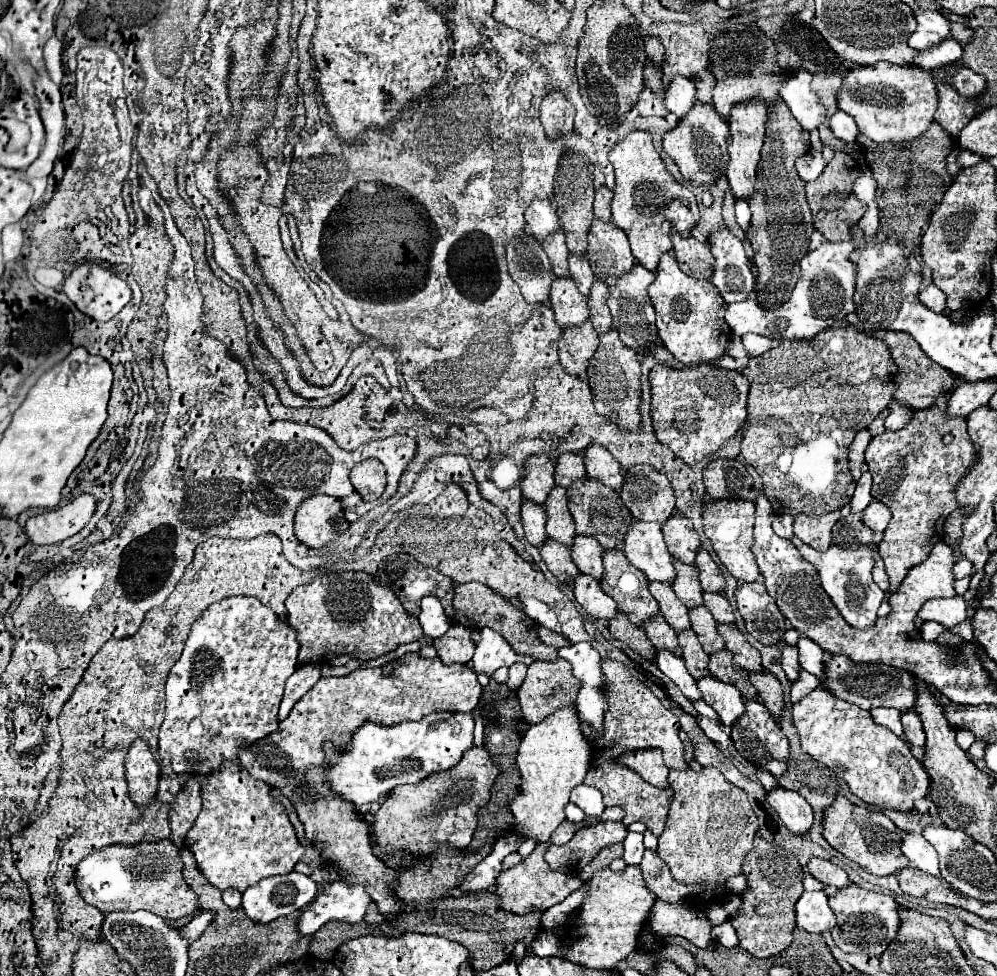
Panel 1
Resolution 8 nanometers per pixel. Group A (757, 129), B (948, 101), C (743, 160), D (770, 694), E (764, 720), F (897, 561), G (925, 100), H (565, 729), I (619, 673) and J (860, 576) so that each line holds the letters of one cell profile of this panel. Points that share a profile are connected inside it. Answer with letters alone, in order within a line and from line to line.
A C
B
D
E
F
G
H
I
J

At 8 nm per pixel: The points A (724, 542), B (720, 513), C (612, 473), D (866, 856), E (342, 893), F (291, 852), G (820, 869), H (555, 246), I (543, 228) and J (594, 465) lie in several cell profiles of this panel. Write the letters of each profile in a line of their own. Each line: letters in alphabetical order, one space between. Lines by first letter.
A B
C J
D
E
F
G
H
I

